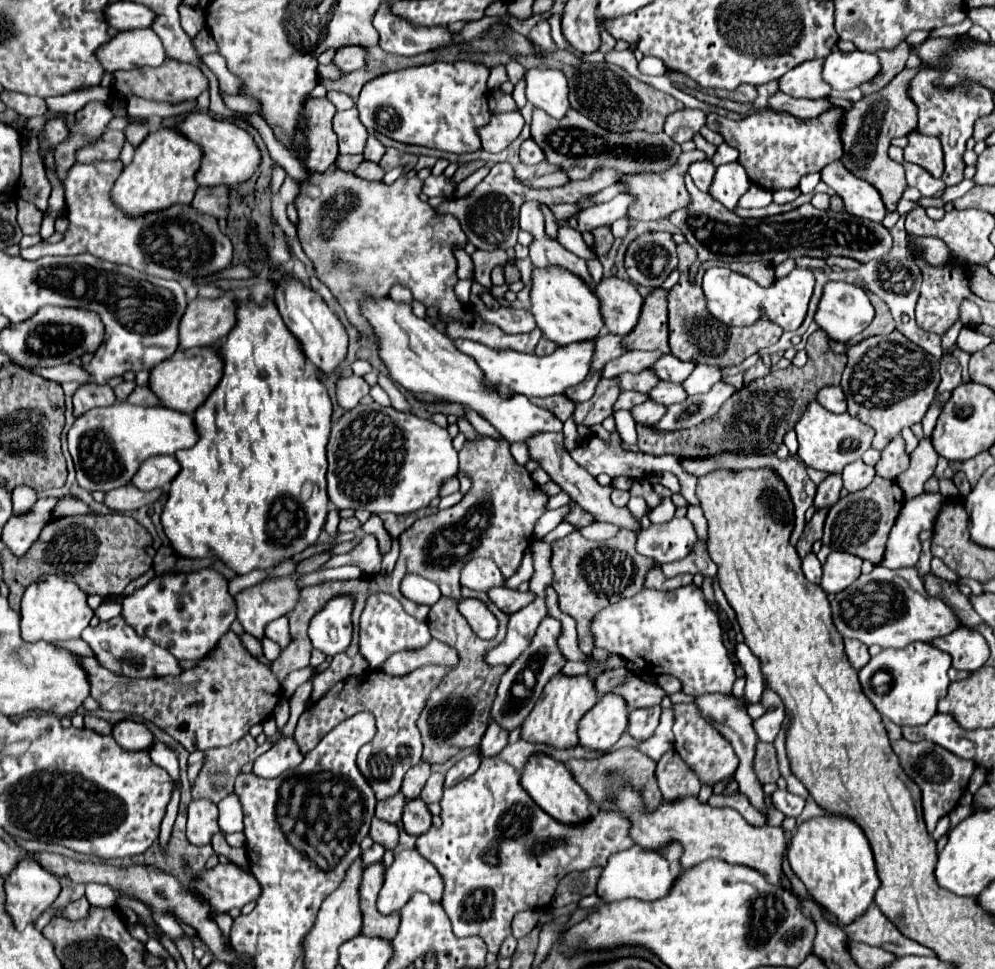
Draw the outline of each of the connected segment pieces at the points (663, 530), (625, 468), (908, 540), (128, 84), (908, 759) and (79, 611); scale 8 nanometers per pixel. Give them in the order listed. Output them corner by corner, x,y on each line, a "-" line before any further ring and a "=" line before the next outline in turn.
672,518
670,522
642,528
636,540
636,552
652,558
656,564
666,564
686,558
696,540
698,536
688,518
=
618,432
612,434
610,446
604,444
604,442
602,442
600,438
596,438
596,436
584,438
584,440
580,442
580,446
570,452
570,456
572,456
582,468
586,468
592,476
598,476
598,474
604,472
604,474
608,474
608,476
612,476
612,478
616,478
616,476
628,476
628,478
634,478
634,480
636,480
636,478
644,478
644,476
648,476
648,474
652,474
652,472
668,470
668,472
672,472
672,474
678,476
678,480
680,480
680,484
682,484
682,494
684,494
684,498
686,498
690,504
694,504
694,506
700,504
698,498
696,498
696,478
690,476
690,474
686,474
686,472
680,468
680,458
670,456
670,454
668,454
668,456
650,456
650,454
624,452
624,450
620,448
=
920,494
908,500
890,532
886,554
880,566
892,570
916,566
920,556
920,530
932,530
940,506
944,504
942,494
=
168,58
164,66
158,68
136,68
136,70
116,70
114,72
114,84
112,84
112,98
118,98
126,102
130,96
140,96
154,102
168,102
168,104
180,104
188,100
196,100
204,90
208,90
208,78
190,64
174,62
=
900,738
898,742
892,742
892,750
896,752
896,756
900,758
900,766
904,768
904,772
922,788
922,806
924,806
924,820
928,826
928,832
934,832
936,822
946,816
952,808
958,806
960,798
966,792
968,780
976,768
974,762
968,760
960,760
956,758
952,752
932,744
932,742
908,742
904,738
=
42,576
38,582
26,588
20,604
20,616
20,630
24,640
56,642
80,638
82,630
90,624
94,610
86,604
86,594
74,582
62,580
58,576

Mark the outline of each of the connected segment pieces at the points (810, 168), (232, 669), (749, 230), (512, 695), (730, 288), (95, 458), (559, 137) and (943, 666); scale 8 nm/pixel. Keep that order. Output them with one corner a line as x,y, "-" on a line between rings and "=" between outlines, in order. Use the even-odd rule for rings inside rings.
832,108
812,120
800,120
790,114
774,114
772,110
746,116
744,120
722,120
720,116
710,114
708,128
722,134
724,142
740,152
738,162
748,170
754,184
774,192
782,188
798,188
802,176
820,172
828,162
842,158
838,128
842,116
842,108
=
228,632
216,650
200,660
182,676
130,680
102,668
92,656
80,656
80,666
88,674
90,694
102,710
120,710
154,722
188,752
230,746
250,732
254,724
270,718
282,698
282,686
270,668
260,664
240,642
238,634
=
686,176
686,188
692,194
690,206
670,214
670,222
686,236
688,244
696,248
698,262
720,260
720,262
756,262
768,260
774,266
786,258
798,256
848,256
858,262
868,262
884,256
892,248
890,232
876,222
856,218
848,212
818,210
812,204
804,204
792,212
770,216
770,218
740,218
726,210
706,192
700,192
692,178
=
546,616
538,626
532,644
526,648
526,652
502,676
500,686
498,686
498,694
494,698
494,706
490,710
490,720
496,722
502,730
512,732
514,728
522,726
524,718
532,712
532,706
540,698
542,688
546,686
546,682
552,676
556,676
558,670
566,664
566,658
558,652
558,644
556,644
556,640
560,636
560,630
562,630
560,620
=
708,268
704,274
704,296
708,302
708,310
712,316
730,326
749,326
755,323
764,314
770,322
778,324
782,330
798,330
804,322
808,302
814,290
814,276
812,272
802,272
802,268
794,268
786,278
776,280
772,286
763,288
754,280
736,274
728,268
=
116,402
82,414
68,432
68,450
74,460
76,480
78,486
88,492
124,486
146,458
174,454
180,448
192,448
196,442
198,430
194,426
194,416
162,406
144,408
126,402
=
534,108
532,112
532,126
530,126
530,138
542,148
546,160
554,166
560,166
570,180
582,180
588,178
596,164
606,164
612,168
618,168
622,174
634,174
634,172
656,172
666,170
676,164
676,158
680,156
680,144
672,142
664,132
660,134
648,134
648,132
628,132
628,134
614,134
600,126
596,126
590,118
578,114
576,110
568,110
566,118
550,118
540,108
=
916,642
904,650
896,650
896,648
882,650
858,672
858,676
864,688
864,694
882,716
890,718
898,726
922,726
936,714
938,700
942,700
948,690
950,664
952,664
952,658
946,652
934,646
928,646
928,642
-
878,670
884,670
892,676
892,682
888,684
888,690
884,692
872,686
872,678

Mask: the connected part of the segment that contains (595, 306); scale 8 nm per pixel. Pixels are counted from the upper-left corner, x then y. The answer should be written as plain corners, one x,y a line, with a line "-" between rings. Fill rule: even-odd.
536,268
532,284
532,308
536,326
542,330
544,338
556,342
556,346
568,346
574,342
596,340
604,328
600,302
596,294
574,274
560,268

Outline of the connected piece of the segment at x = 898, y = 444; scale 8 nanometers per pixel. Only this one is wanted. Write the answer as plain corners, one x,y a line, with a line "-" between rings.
896,436
882,452
882,458
876,462
874,470
876,470
876,476
896,480
908,468
908,464
910,464
910,458
904,452
904,440
902,436

